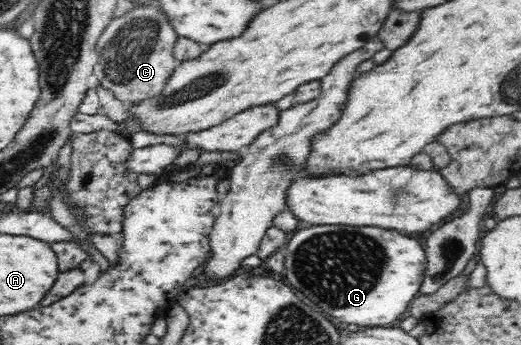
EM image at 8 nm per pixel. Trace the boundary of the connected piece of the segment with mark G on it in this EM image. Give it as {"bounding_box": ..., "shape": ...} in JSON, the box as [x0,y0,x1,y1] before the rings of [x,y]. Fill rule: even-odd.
{"bounding_box":[282,226,428,328],"shape":[[[312,226],[297,230],[282,250],[286,267],[283,276],[287,283],[299,289],[327,315],[343,323],[363,325],[363,328],[383,327],[399,320],[420,291],[428,262],[425,248],[417,239],[371,226]]]}

